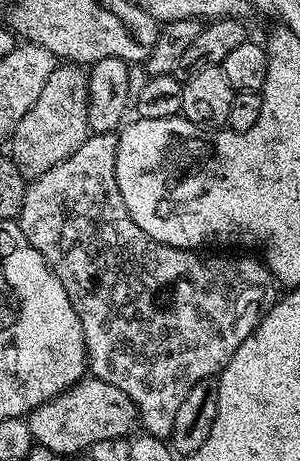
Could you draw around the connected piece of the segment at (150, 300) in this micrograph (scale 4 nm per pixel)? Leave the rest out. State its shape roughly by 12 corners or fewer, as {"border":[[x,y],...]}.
{"border":[[115,133],[17,218],[90,376],[153,437],[275,306],[262,260],[154,241]]}

